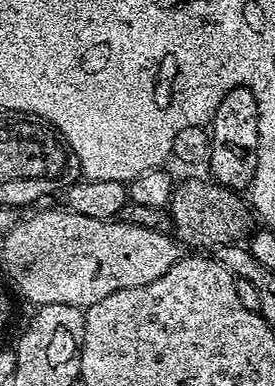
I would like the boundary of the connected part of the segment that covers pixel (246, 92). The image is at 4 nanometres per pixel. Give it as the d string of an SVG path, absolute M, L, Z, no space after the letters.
M246 86L230 90L208 122L209 177L230 190L245 191L258 171L258 101Z

